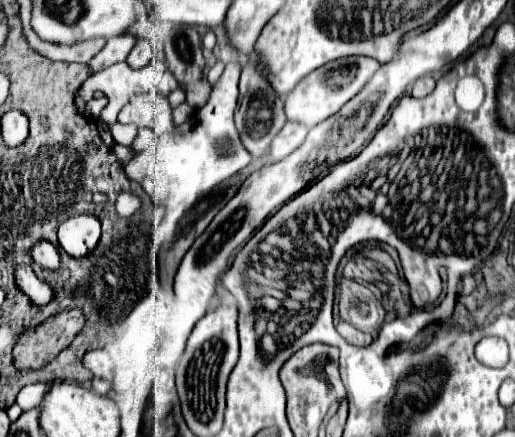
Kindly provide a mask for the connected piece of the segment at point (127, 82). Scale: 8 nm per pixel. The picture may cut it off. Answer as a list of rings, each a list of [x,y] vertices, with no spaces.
[[[116,63],[100,71],[100,75],[88,77],[82,83],[78,95],[88,103],[92,101],[94,91],[102,91],[110,99],[110,103],[102,109],[100,119],[106,125],[110,125],[118,121],[120,109],[128,103],[132,95],[154,89],[154,83],[158,87],[158,81],[160,81],[160,73],[152,65],[144,69],[132,69],[128,67],[128,63]]]

